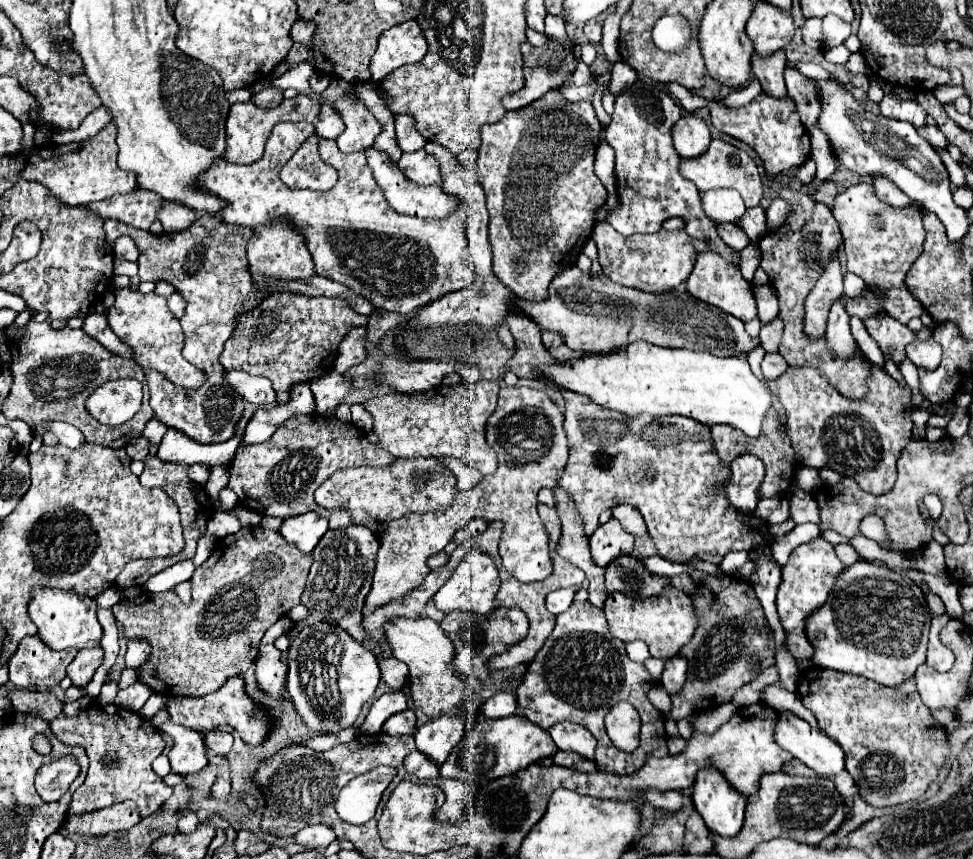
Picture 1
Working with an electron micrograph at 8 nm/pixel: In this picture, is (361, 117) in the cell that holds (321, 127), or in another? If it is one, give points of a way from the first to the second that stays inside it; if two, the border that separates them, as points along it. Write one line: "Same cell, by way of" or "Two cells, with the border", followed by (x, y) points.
Two cells, with the border (332, 104), (342, 114), (345, 125), (345, 129), (341, 132), (341, 135), (336, 140)

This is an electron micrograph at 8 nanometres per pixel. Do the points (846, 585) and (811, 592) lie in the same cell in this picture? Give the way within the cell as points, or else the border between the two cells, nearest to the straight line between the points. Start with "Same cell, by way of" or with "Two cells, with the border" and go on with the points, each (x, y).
Two cells, with the border (813, 647), (812, 643), (809, 642), (807, 634), (805, 634), (805, 620), (808, 620), (808, 617), (817, 611), (817, 608), (824, 606), (845, 567)

